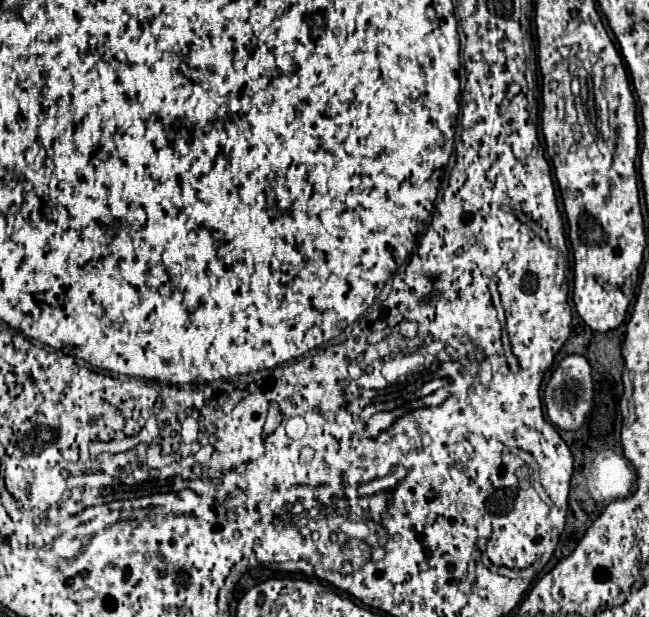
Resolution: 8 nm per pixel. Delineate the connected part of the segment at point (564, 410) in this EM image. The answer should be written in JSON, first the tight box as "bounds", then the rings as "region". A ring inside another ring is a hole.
{"bounds":[545,356,593,430],"region":[[[567,356],[559,362],[559,366],[555,368],[555,372],[551,374],[547,386],[545,386],[545,408],[547,408],[547,416],[549,420],[563,428],[563,430],[575,430],[583,424],[587,412],[591,410],[591,400],[593,400],[593,380],[591,380],[591,368],[589,362],[579,356]]]}

